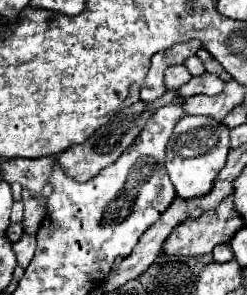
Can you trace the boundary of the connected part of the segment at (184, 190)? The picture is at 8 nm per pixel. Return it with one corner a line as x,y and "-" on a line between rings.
185,116
181,122
177,122
167,142
167,156
165,156
165,168
177,194
185,200
205,196
213,188
217,172
225,166
227,152
229,152
229,128
225,128
225,124
217,124
207,116

